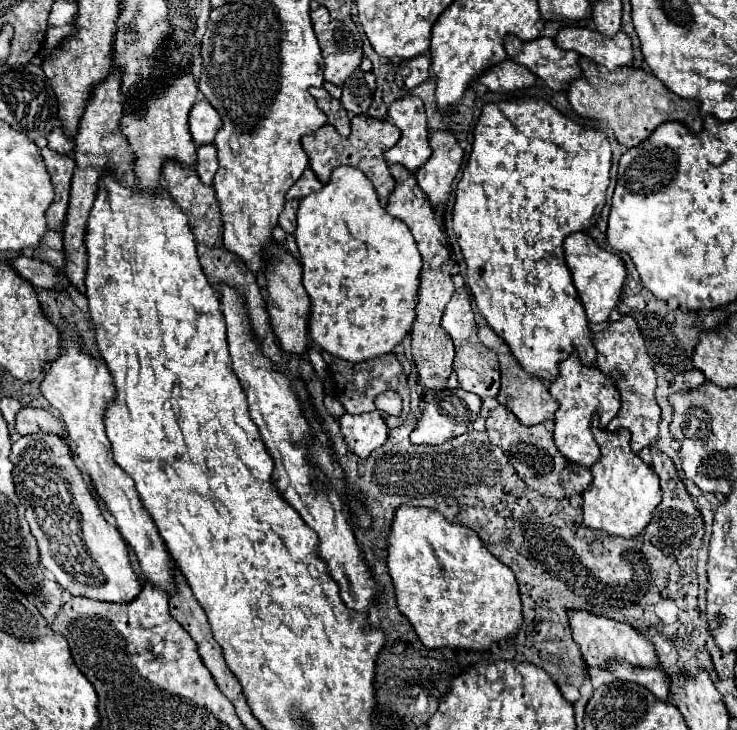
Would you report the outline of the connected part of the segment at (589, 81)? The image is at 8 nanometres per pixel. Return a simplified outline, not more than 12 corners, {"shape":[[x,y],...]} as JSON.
{"shape":[[580,57],[568,101],[626,149],[660,123],[702,131],[696,101],[644,69]]}

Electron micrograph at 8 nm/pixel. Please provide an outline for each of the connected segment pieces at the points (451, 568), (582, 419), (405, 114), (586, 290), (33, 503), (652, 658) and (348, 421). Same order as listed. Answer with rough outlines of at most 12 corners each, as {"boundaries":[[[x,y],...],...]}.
{"boundaries":[[[398,507],[396,603],[428,649],[522,625],[514,573],[466,525]],[[572,353],[550,395],[560,403],[558,451],[592,467],[590,423],[600,429],[620,409],[614,381]],[[404,95],[386,119],[400,139],[388,163],[416,171],[432,155],[422,99]],[[584,233],[564,239],[590,323],[608,321],[626,267]],[[12,443],[40,563],[72,595],[142,591],[70,447]],[[568,609],[572,639],[588,667],[610,657],[638,667],[658,663],[634,627]],[[378,411],[342,415],[348,449],[366,459],[388,437]]]}

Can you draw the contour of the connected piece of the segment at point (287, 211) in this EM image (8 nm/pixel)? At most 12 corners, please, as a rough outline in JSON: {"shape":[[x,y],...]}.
{"shape":[[286,201],[280,213],[280,227],[294,235],[300,201]]}

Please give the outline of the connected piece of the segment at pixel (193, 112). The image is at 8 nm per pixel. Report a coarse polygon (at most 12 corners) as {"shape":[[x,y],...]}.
{"shape":[[206,99],[190,109],[194,143],[214,143],[222,127],[218,111]]}

